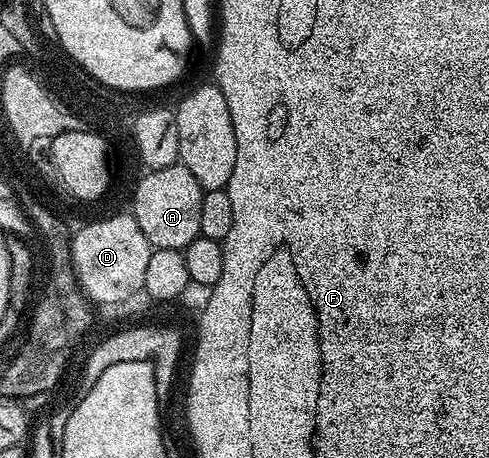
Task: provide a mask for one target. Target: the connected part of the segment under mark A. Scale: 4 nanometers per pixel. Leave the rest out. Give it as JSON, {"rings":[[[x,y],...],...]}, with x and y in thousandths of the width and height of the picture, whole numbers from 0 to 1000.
{"rings":[[[370,358],[339,362],[317,380],[299,380],[299,400],[278,395],[266,465],[274,467],[297,524],[319,546],[376,546],[397,520],[409,517],[411,437],[419,417],[395,393],[395,376]]]}

